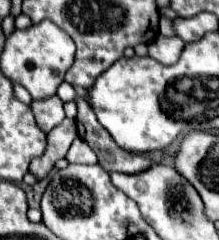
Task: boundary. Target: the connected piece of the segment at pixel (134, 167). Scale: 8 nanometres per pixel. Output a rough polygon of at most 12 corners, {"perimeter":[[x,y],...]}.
{"perimeter":[[83,98],[77,132],[107,172],[139,174],[155,162],[119,148]]}

